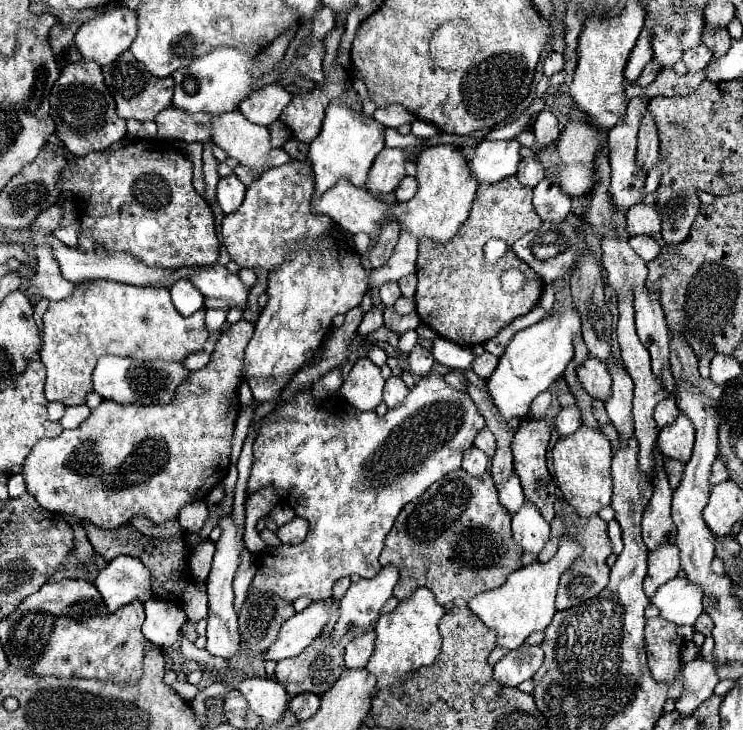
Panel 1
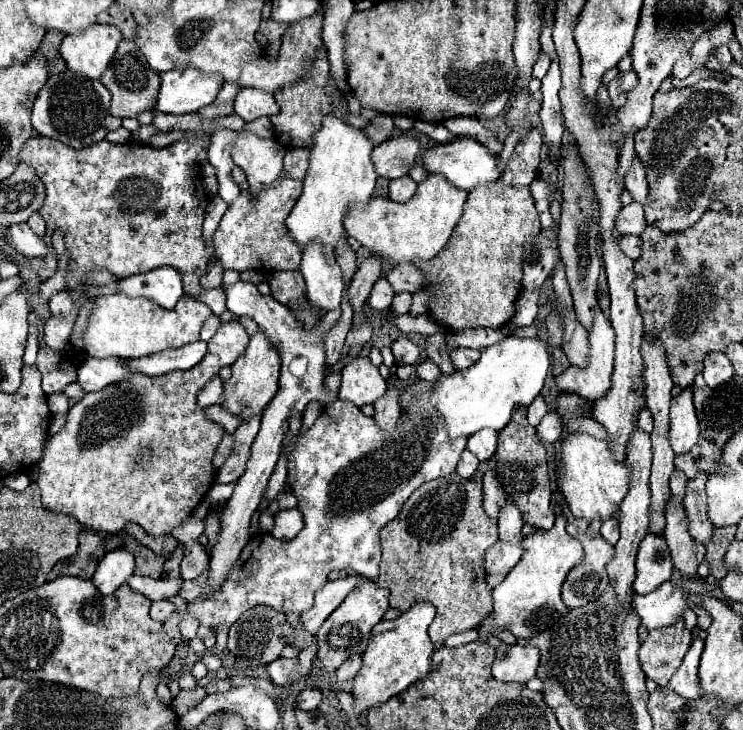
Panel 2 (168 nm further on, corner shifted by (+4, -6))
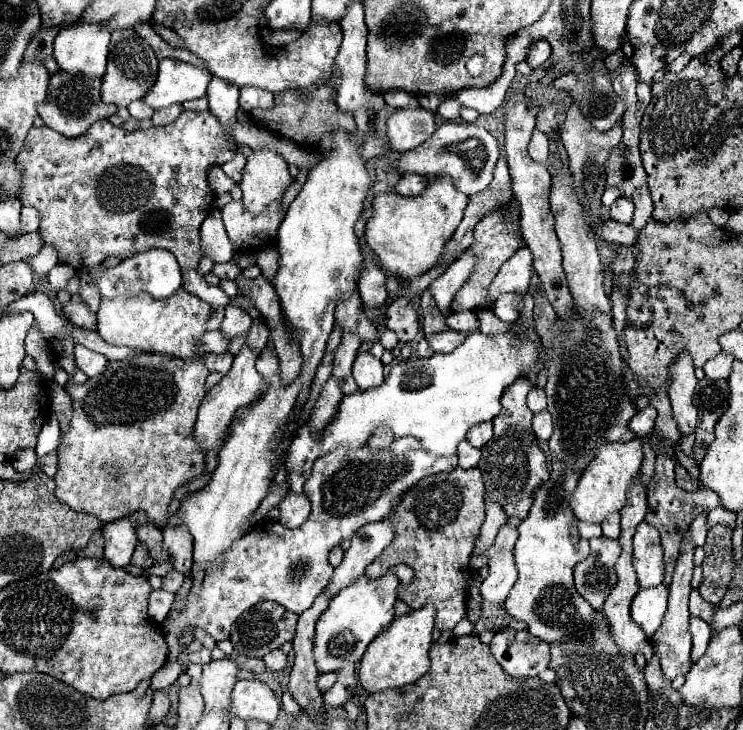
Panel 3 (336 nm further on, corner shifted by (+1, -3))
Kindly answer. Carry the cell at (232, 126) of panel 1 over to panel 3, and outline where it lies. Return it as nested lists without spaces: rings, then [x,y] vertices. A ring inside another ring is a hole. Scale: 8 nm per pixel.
[[[254,149],[248,155],[240,189],[244,191],[244,205],[250,213],[264,211],[272,201],[282,197],[292,177],[282,155],[270,149]]]

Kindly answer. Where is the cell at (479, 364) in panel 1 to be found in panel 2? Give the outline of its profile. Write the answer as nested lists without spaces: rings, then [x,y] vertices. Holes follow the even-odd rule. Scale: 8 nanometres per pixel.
[[[455,348],[455,350],[449,352],[449,358],[451,358],[451,364],[457,370],[463,370],[463,368],[471,366],[473,362],[477,362],[479,350],[473,350],[473,348]]]

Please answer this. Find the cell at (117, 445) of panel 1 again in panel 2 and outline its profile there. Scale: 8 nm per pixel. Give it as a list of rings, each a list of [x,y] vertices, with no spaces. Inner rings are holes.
[[[231,320],[221,324],[209,340],[209,350],[197,366],[185,372],[175,370],[161,376],[133,372],[127,380],[117,382],[117,386],[107,386],[105,390],[85,394],[69,408],[65,426],[47,440],[43,458],[37,464],[41,474],[37,484],[41,488],[45,508],[51,512],[71,514],[83,526],[105,534],[121,532],[129,522],[143,526],[143,530],[153,536],[171,534],[171,530],[195,510],[199,500],[211,488],[211,478],[215,478],[211,458],[225,434],[223,426],[211,422],[203,414],[203,408],[197,404],[197,392],[209,378],[219,374],[221,366],[231,366],[245,352],[247,342],[249,336],[245,328],[239,320]]]

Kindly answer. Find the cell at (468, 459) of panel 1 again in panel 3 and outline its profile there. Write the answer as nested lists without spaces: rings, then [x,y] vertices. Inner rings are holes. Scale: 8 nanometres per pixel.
[[[462,441],[458,445],[458,457],[460,457],[460,467],[462,469],[474,469],[480,461],[480,449],[472,447],[468,441]]]

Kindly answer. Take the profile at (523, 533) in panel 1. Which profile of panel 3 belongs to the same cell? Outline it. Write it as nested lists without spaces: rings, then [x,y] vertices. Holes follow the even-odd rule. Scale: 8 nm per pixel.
[[[490,547],[488,549],[488,567],[490,567],[490,573],[488,573],[488,579],[482,581],[480,585],[480,595],[482,595],[482,605],[480,605],[480,617],[478,617],[478,623],[476,623],[476,633],[482,633],[486,629],[490,629],[488,625],[488,619],[490,619],[490,613],[496,605],[502,607],[504,599],[508,597],[510,589],[514,587],[516,583],[516,565],[514,565],[514,555],[512,551],[504,551],[504,549],[496,549],[496,547]]]

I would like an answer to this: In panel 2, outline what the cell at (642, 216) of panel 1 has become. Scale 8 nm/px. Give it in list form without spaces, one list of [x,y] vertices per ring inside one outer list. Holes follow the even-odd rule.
[[[631,202],[629,206],[623,206],[621,214],[617,214],[615,230],[619,234],[639,236],[645,226],[647,226],[647,222],[645,222],[645,216],[643,216],[643,206],[637,204],[637,202]]]

